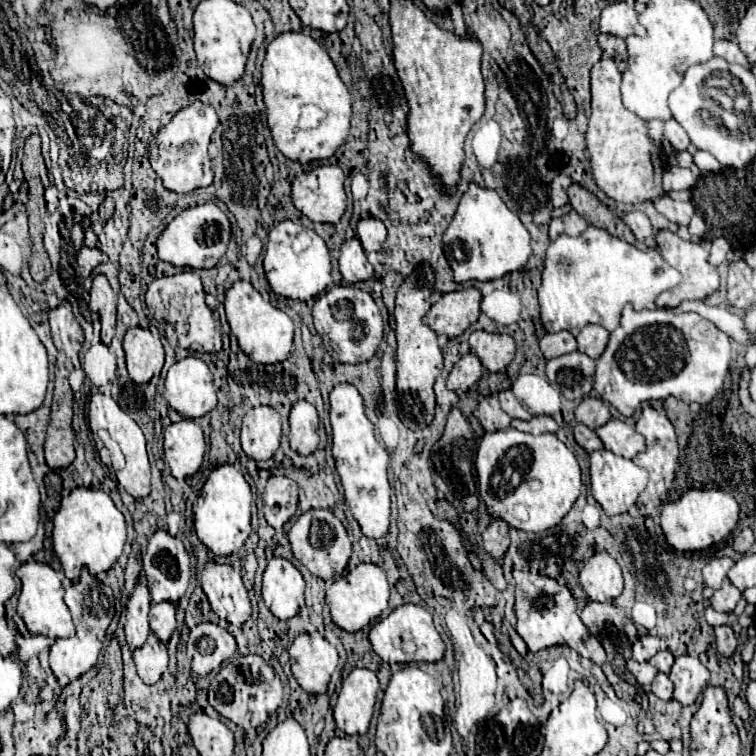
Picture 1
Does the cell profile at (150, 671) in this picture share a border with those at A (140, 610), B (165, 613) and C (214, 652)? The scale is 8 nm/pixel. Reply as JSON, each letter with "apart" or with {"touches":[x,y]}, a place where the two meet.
{"A":{"touches":[143,643]},"B":{"touches":[157,637]},"C":"apart"}

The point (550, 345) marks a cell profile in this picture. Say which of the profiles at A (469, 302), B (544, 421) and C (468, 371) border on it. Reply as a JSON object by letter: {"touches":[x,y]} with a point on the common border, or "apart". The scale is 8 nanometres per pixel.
{"A":"apart","B":"apart","C":"apart"}

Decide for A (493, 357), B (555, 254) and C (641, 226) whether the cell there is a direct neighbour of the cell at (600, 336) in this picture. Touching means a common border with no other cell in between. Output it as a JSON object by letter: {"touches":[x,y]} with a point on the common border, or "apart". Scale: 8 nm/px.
{"A":"apart","B":{"touches":[592,323]},"C":"apart"}

